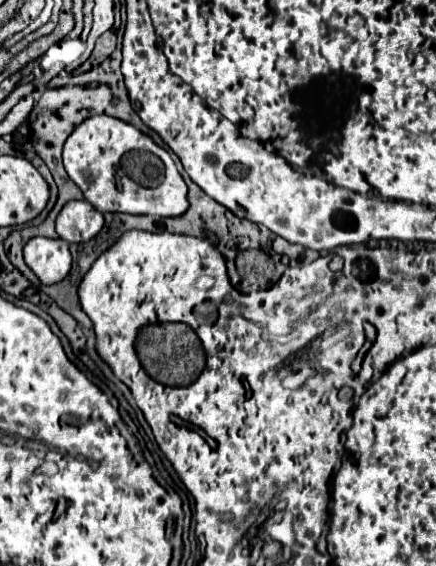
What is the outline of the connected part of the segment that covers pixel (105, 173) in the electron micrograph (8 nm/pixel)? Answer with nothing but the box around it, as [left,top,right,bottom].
[64,115,188,217]

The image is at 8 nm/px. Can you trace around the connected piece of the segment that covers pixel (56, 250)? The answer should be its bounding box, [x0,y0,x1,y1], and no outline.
[24,237,72,285]

